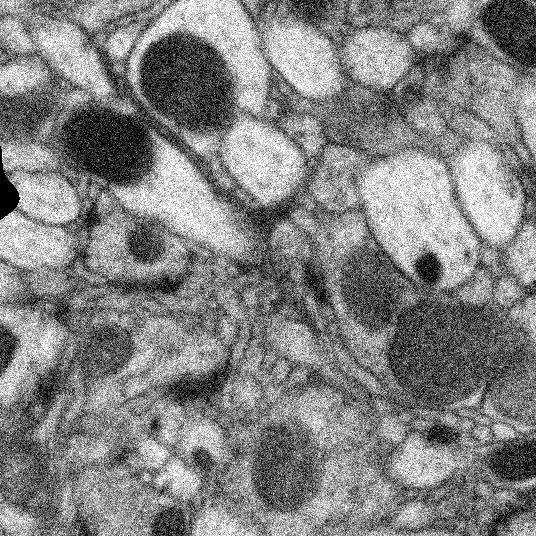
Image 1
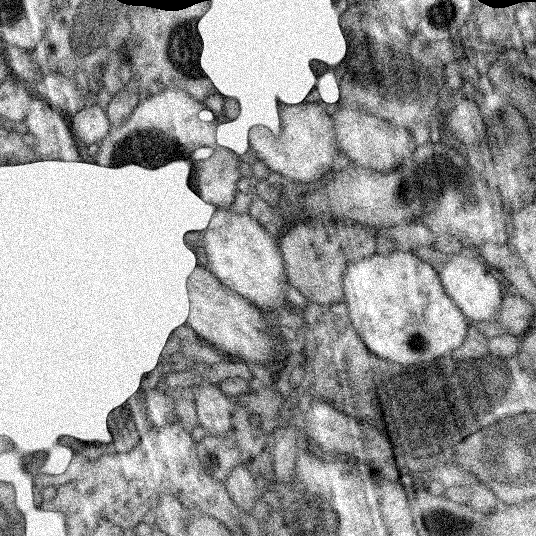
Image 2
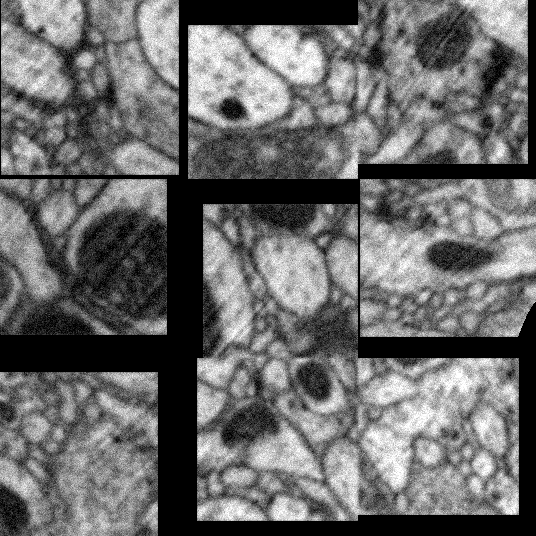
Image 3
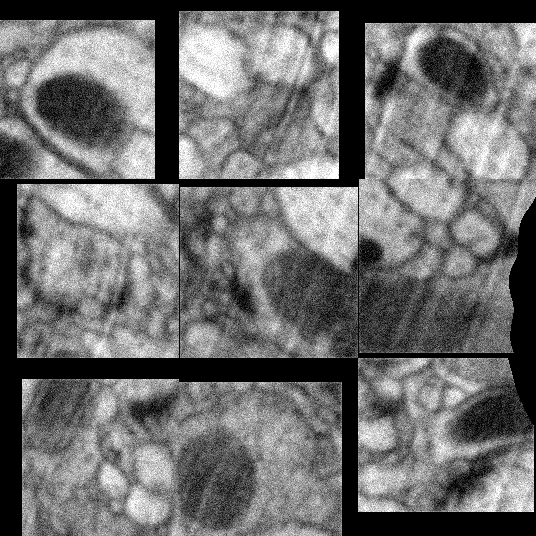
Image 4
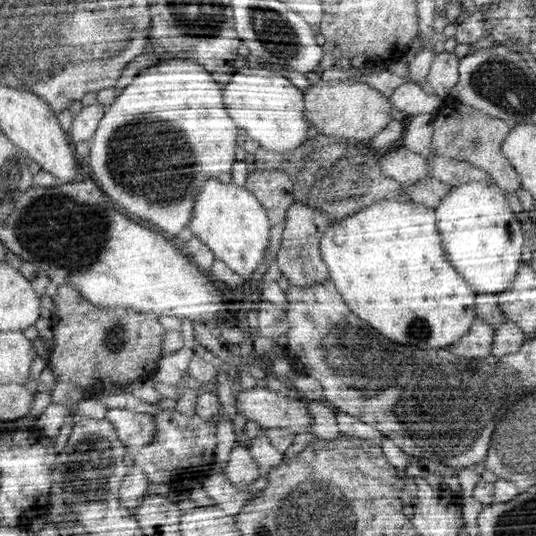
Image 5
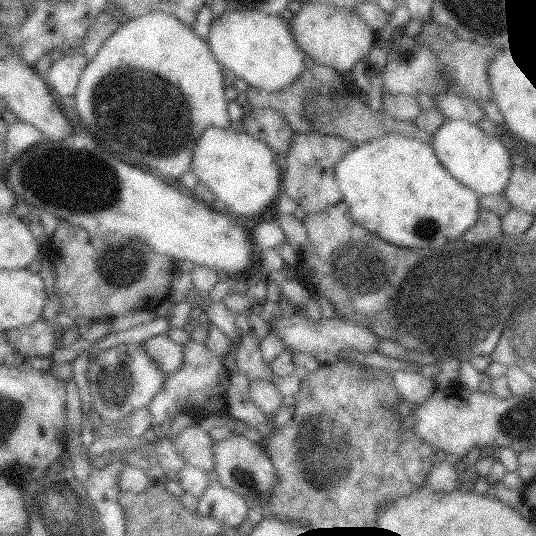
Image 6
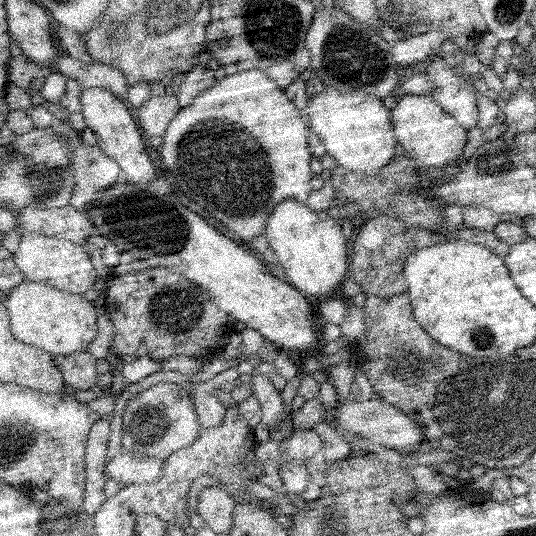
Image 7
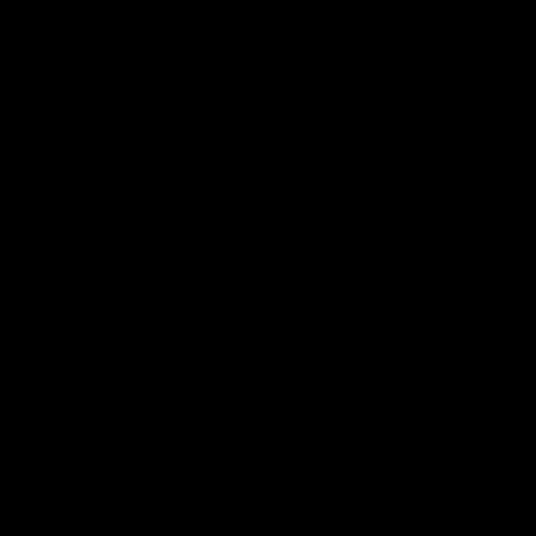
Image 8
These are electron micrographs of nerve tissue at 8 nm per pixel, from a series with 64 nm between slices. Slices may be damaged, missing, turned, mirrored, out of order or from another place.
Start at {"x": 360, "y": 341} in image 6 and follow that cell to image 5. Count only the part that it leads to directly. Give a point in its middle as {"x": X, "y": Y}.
{"x": 258, "y": 405}

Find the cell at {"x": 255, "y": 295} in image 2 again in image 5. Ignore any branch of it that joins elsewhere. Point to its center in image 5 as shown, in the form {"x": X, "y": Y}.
{"x": 235, "y": 225}

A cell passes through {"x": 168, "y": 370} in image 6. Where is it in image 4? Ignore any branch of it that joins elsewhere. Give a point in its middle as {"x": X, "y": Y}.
{"x": 103, "y": 352}

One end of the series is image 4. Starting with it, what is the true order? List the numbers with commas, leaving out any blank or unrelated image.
4, 5, 1, 6, 7, 3, 2

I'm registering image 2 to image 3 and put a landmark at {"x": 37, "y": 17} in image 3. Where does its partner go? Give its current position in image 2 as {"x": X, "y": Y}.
{"x": 224, "y": 265}

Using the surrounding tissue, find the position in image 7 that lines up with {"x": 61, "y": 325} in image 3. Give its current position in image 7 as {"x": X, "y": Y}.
{"x": 158, "y": 217}

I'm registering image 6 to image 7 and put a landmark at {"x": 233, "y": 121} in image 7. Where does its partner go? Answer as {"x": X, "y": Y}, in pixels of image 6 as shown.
{"x": 143, "y": 66}

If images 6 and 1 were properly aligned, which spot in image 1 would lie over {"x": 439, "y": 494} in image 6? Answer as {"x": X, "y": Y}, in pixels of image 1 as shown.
{"x": 396, "y": 534}

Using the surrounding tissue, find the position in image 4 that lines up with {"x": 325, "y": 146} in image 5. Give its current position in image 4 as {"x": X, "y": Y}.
{"x": 270, "y": 96}

